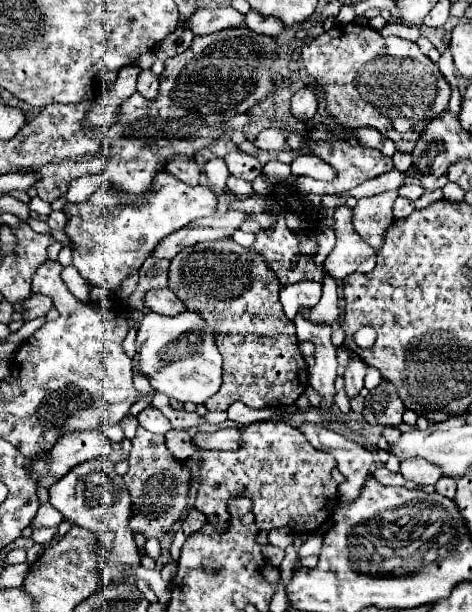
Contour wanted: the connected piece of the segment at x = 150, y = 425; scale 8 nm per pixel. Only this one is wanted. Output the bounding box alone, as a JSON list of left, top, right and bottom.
[137,407,171,433]

